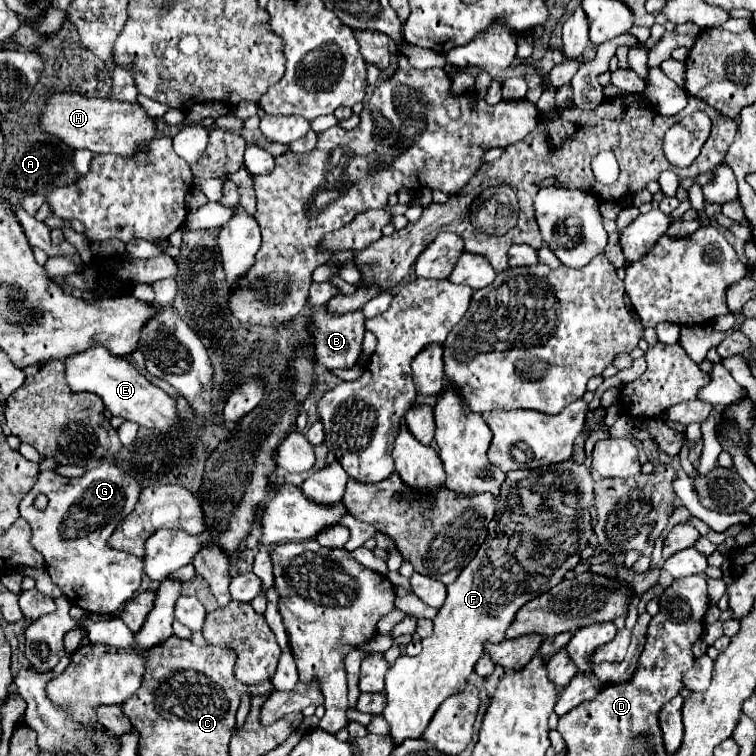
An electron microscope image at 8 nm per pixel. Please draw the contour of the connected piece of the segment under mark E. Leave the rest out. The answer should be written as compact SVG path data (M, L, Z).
M93 345L85 353L69 357L65 363L65 381L73 393L95 393L103 399L105 407L113 415L121 415L127 421L135 421L143 427L153 429L169 429L177 421L177 409L173 397L169 397L163 389L155 387L149 379L145 379L125 357L117 357L105 349L105 345Z

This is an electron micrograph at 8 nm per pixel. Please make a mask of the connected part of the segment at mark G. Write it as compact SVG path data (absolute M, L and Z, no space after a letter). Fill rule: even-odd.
M103 463L97 469L91 469L75 479L55 475L53 471L41 471L33 489L23 497L19 509L21 517L31 525L31 545L45 557L45 571L71 601L71 605L77 605L87 613L97 615L117 613L139 589L143 577L143 559L125 559L125 553L109 547L109 537L113 535L117 525L135 509L139 501L139 491L141 485L133 477L121 473L119 467L115 467L113 463ZM39 493L49 497L49 505L45 511L37 511L33 507L33 499Z

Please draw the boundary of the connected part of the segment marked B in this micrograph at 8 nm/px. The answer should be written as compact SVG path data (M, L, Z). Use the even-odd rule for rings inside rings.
M313 283L309 291L309 301L313 303L315 311L311 313L311 323L313 323L313 345L315 345L315 359L319 365L327 367L329 371L335 369L351 369L359 355L361 355L361 343L363 343L363 333L365 333L365 317L361 311L345 313L345 315L331 315L325 313L325 303L337 295L337 289L331 283Z

